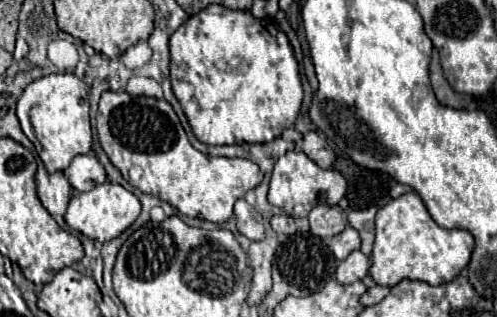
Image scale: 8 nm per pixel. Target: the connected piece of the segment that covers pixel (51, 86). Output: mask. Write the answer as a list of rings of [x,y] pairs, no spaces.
[[[73,73],[63,75],[45,75],[35,79],[25,87],[17,101],[19,121],[29,121],[35,133],[35,139],[41,145],[41,161],[47,173],[63,171],[75,155],[89,153],[92,149],[93,133],[90,124],[87,85]]]

